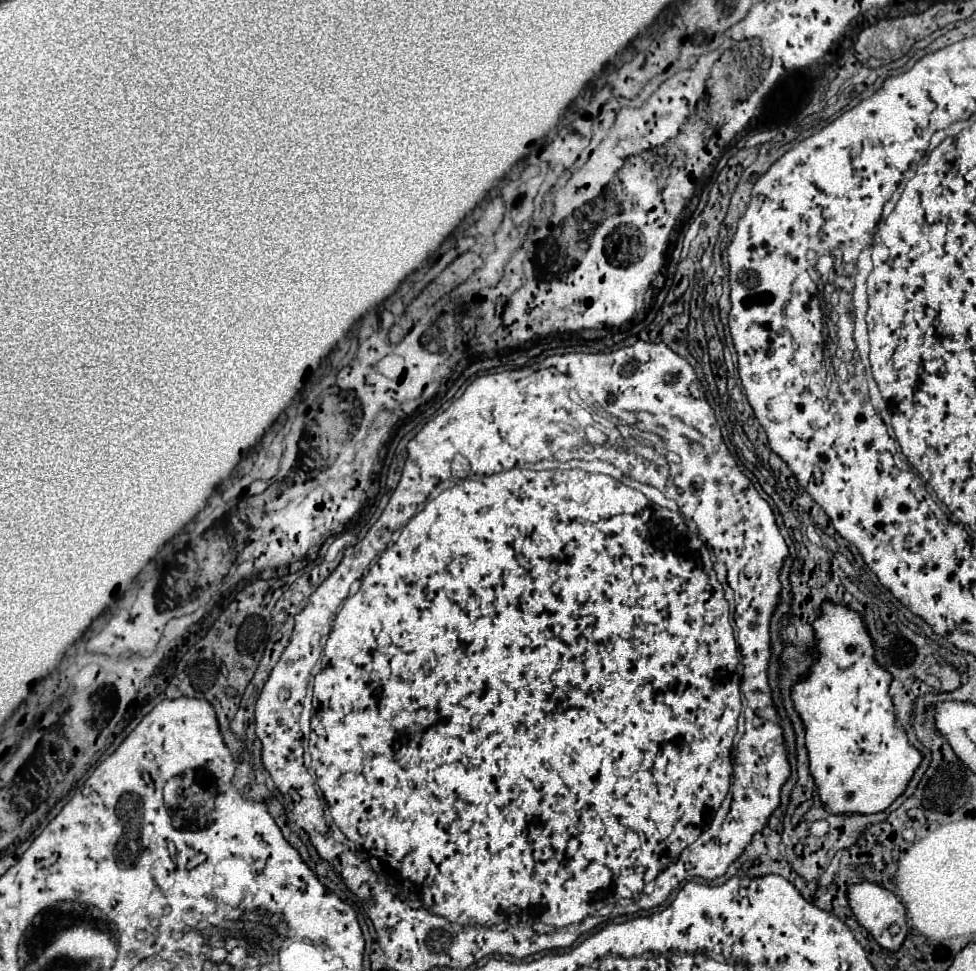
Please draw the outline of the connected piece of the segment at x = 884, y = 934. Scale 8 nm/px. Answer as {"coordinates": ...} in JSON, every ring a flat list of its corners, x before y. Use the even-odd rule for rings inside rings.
{"coordinates":[[868,880,858,882,858,884,850,884,848,886,848,904,850,904,850,908,852,908,858,924,864,926,882,948,886,948,886,950,898,950,902,946,902,942,906,938,906,932,908,932,908,928,906,928,906,910,902,906,902,902,890,890,882,888,876,882,868,882],[892,924,896,924,900,928,898,934,890,932]]}

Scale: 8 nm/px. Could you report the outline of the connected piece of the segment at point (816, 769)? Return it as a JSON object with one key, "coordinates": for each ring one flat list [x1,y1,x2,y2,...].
{"coordinates":[[824,602,814,632,820,656,808,678,792,688,792,700,806,726,810,772,820,800,834,814,882,812,906,790,922,754,894,726,894,704,888,696,892,676,874,664,872,638,862,616]]}

